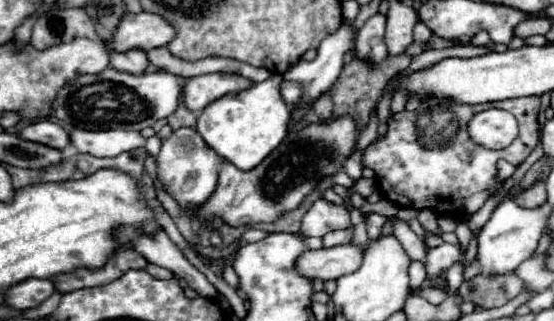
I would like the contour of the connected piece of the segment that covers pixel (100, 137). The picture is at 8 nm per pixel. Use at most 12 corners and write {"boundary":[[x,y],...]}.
{"boundary":[[68,132],[78,152],[118,156],[144,146],[140,132]]}

